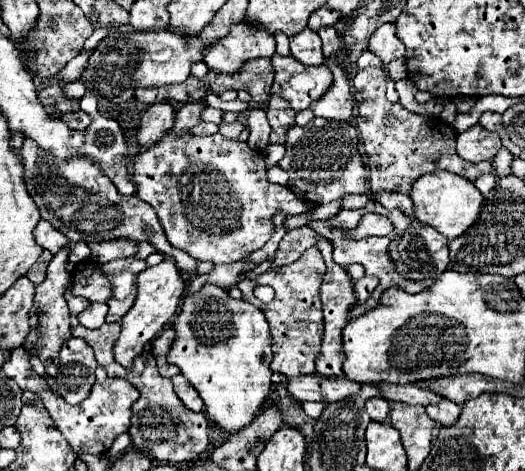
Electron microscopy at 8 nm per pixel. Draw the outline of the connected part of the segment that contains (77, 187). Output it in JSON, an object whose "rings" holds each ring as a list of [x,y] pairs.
{"rings":[[[28,138],[24,140],[22,146],[22,164],[24,164],[24,184],[28,188],[28,194],[36,202],[42,218],[48,220],[58,232],[68,236],[68,240],[86,244],[114,238],[132,238],[136,242],[146,240],[158,252],[172,258],[182,272],[196,270],[198,262],[194,258],[168,244],[156,212],[136,194],[120,196],[116,186],[88,158],[60,160]]]}

